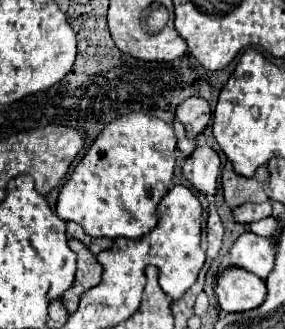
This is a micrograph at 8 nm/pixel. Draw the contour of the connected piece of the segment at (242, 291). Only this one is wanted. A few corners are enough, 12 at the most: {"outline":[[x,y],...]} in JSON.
{"outline":[[232,267],[214,287],[224,313],[244,313],[262,305],[260,277]]}

